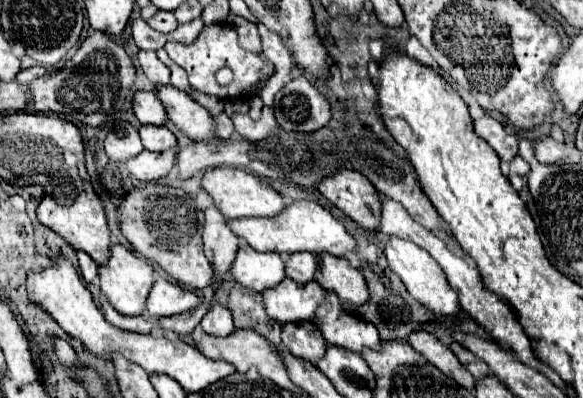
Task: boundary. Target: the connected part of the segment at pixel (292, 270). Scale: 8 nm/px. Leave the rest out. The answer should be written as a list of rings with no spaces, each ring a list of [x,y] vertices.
[[[290,254],[284,258],[286,276],[298,284],[306,284],[314,280],[318,270],[318,258],[314,254]]]

